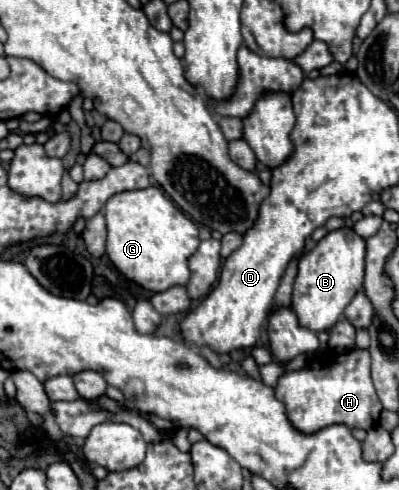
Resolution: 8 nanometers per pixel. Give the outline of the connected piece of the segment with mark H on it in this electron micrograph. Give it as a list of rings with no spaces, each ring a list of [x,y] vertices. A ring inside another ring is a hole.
[[[354,348],[344,354],[328,354],[298,372],[284,374],[276,386],[276,398],[286,406],[286,416],[298,432],[312,434],[332,424],[370,430],[378,424],[382,404],[370,378],[368,350]]]

